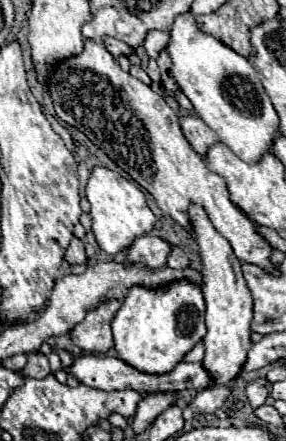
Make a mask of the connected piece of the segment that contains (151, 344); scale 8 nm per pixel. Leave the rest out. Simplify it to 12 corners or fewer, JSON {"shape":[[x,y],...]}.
{"shape":[[190,279],[132,287],[112,319],[118,357],[168,373],[206,335]]}

